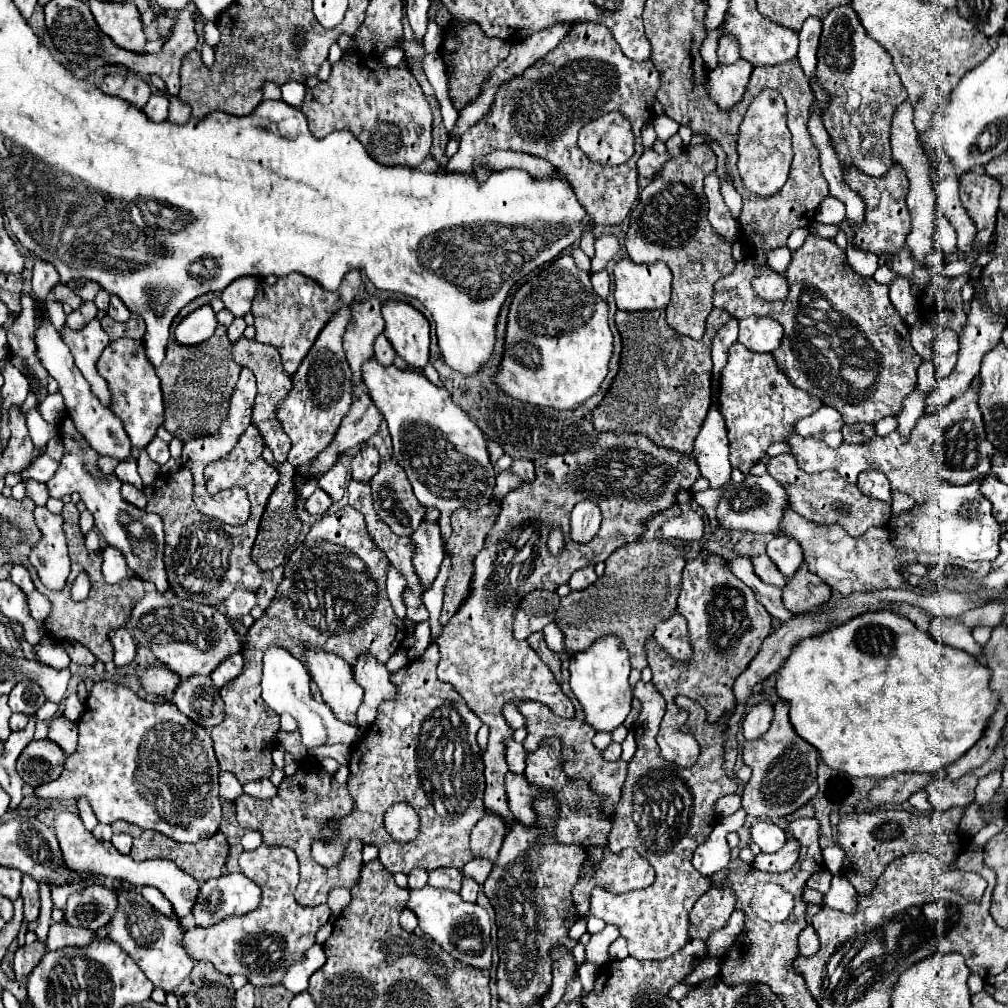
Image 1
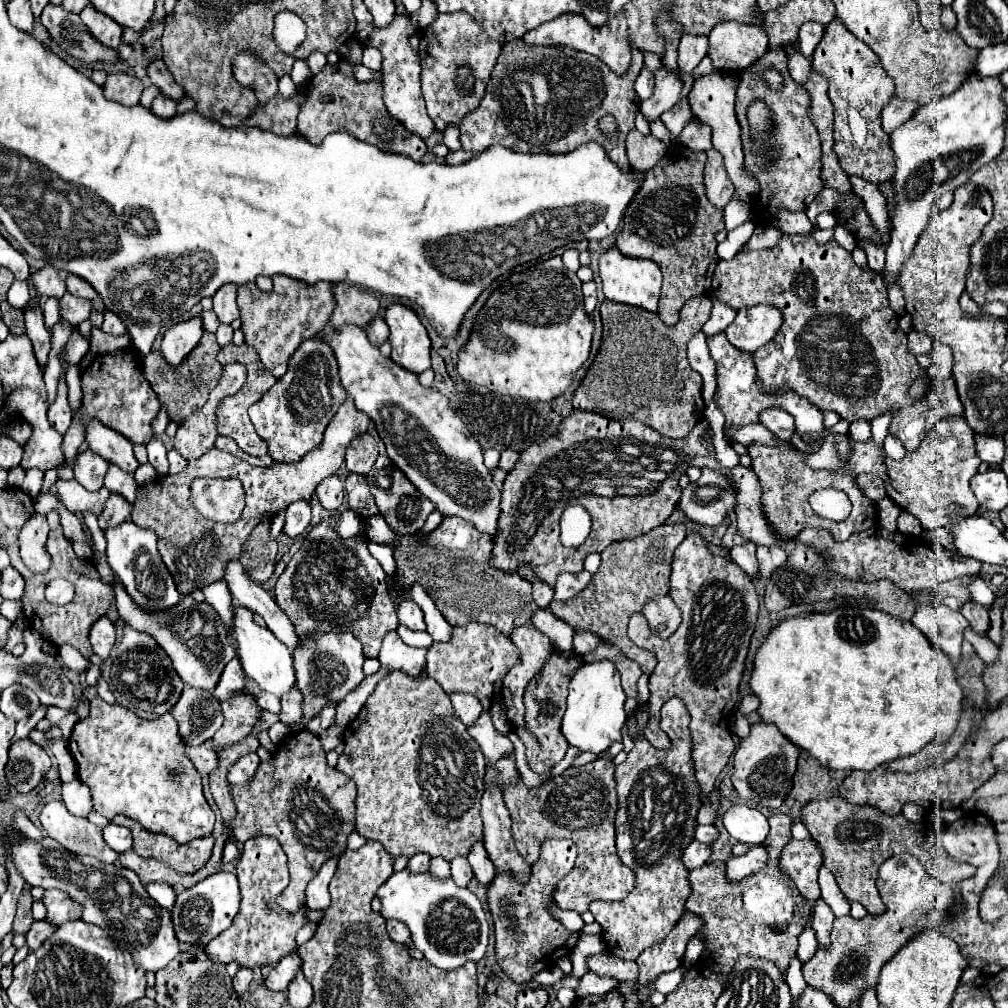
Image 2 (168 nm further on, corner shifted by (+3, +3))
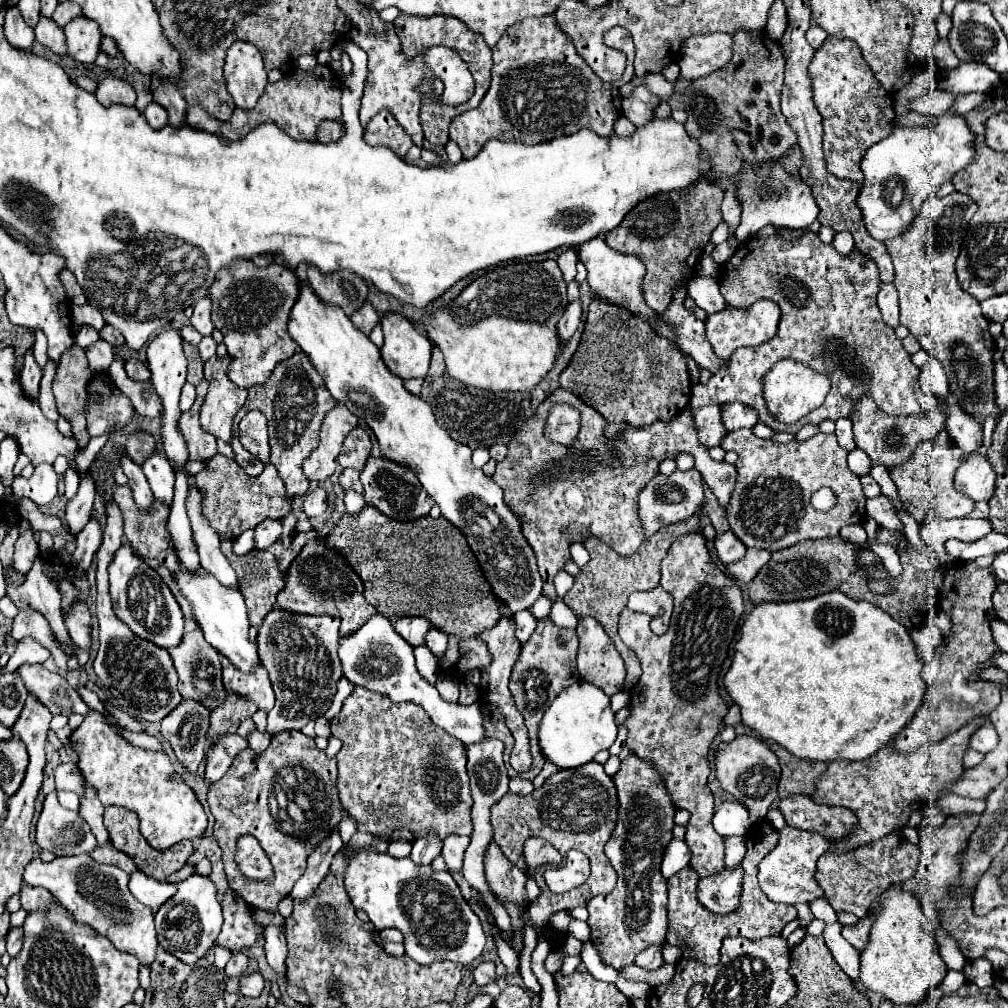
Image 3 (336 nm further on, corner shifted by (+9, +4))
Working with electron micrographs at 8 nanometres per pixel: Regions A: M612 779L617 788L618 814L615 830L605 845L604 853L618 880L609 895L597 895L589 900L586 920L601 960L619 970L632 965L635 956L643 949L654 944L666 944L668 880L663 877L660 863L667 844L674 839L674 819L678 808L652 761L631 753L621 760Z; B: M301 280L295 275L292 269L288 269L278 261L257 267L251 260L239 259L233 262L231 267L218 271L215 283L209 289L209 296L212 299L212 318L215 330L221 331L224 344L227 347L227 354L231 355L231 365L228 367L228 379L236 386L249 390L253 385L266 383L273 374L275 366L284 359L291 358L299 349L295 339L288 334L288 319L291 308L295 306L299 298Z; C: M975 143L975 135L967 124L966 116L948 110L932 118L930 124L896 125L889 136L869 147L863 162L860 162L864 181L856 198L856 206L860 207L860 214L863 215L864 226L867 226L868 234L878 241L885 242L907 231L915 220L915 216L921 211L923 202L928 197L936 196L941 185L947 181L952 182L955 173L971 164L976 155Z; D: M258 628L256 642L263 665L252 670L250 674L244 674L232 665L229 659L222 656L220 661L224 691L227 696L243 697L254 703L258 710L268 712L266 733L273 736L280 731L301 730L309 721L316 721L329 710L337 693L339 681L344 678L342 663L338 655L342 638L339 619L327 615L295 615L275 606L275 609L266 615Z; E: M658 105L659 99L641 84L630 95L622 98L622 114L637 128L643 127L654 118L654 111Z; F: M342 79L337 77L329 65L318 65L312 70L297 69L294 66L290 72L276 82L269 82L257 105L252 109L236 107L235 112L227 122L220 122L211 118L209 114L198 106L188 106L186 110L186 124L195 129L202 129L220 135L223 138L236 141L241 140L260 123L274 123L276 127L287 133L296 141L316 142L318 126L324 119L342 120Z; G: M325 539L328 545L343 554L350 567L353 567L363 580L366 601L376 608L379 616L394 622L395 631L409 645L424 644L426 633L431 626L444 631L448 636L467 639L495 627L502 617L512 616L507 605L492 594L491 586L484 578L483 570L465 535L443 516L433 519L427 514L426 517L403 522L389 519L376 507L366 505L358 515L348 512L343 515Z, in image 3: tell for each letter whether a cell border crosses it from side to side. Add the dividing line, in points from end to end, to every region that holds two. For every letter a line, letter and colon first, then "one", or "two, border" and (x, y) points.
A: one
B: one
C: one
D: two, border (262, 665), (267, 672), (275, 696), (274, 705), (268, 712)
E: one
F: one
G: two, border (395, 622), (399, 617), (416, 615), (425, 618), (432, 625)

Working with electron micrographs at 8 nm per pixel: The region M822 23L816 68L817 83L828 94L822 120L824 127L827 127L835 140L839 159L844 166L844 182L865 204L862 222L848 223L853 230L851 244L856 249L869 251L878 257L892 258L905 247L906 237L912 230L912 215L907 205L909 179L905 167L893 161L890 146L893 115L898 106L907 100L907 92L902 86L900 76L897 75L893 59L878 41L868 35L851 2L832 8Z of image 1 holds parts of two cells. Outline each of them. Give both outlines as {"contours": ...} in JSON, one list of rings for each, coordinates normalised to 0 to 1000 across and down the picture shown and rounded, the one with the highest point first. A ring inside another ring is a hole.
{"contours":[[[[844,2],[825,8],[815,23],[810,77],[811,82],[821,93],[820,106],[815,115],[817,126],[820,126],[828,139],[836,165],[848,164],[864,176],[874,176],[886,162],[883,145],[885,119],[891,105],[900,99],[900,91],[890,74],[886,59],[871,41],[861,35]]],[[[890,160],[874,176],[864,176],[851,165],[838,164],[837,181],[844,189],[848,189],[858,202],[857,217],[854,221],[842,220],[846,228],[845,244],[854,249],[862,249],[871,255],[885,256],[898,245],[899,235],[905,228],[905,213],[900,203],[902,178],[898,166]]]]}

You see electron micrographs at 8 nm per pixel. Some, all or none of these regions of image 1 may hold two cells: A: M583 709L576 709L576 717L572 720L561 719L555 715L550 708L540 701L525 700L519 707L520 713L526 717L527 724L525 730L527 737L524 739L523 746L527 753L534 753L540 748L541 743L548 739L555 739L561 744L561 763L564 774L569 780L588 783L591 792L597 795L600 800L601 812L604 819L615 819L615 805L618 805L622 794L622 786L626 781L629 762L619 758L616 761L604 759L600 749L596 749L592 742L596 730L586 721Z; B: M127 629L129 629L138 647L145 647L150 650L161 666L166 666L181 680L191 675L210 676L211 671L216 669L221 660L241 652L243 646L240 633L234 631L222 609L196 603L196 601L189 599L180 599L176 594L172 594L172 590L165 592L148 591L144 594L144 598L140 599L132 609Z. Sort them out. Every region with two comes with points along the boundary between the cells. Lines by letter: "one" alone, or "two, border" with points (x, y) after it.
A: one
B: one

